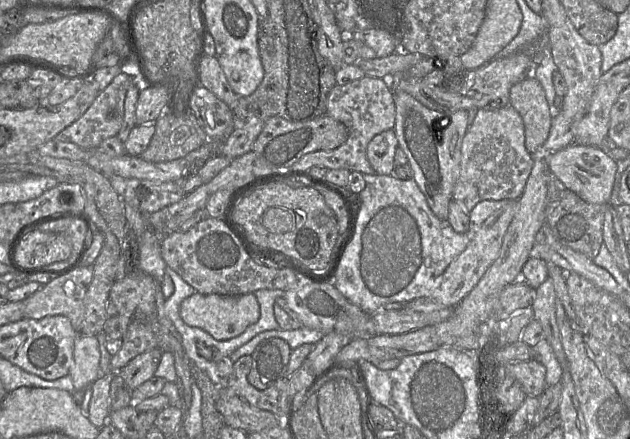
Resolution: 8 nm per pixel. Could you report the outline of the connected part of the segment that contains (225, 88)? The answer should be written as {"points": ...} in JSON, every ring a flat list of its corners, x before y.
{"points":[[205,54,200,64,202,86,225,102,232,110,240,98,231,88,216,56]]}

